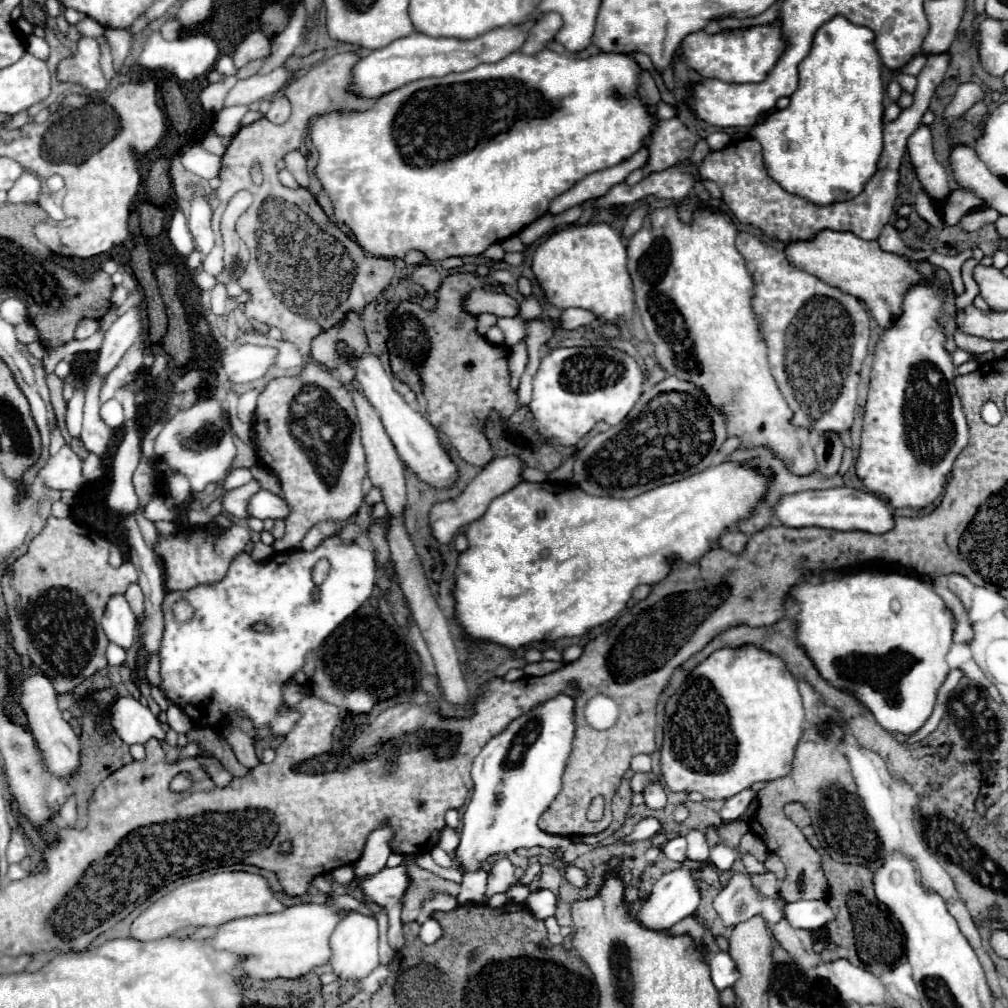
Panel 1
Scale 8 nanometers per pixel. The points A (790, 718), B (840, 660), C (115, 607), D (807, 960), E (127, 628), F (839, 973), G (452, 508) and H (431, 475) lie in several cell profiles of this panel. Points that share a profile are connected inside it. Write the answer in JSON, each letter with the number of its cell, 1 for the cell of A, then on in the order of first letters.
{"A":1,"B":2,"C":3,"D":4,"E":3,"F":5,"G":6,"H":7}

